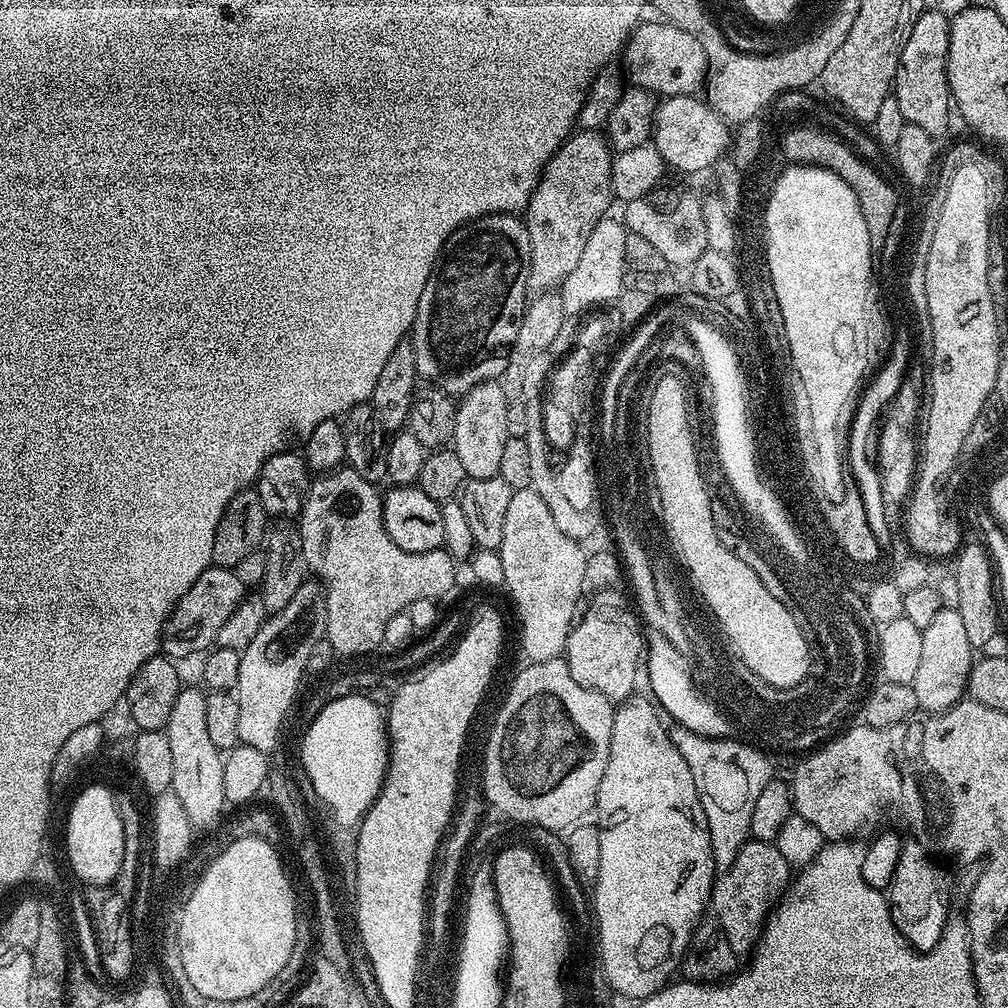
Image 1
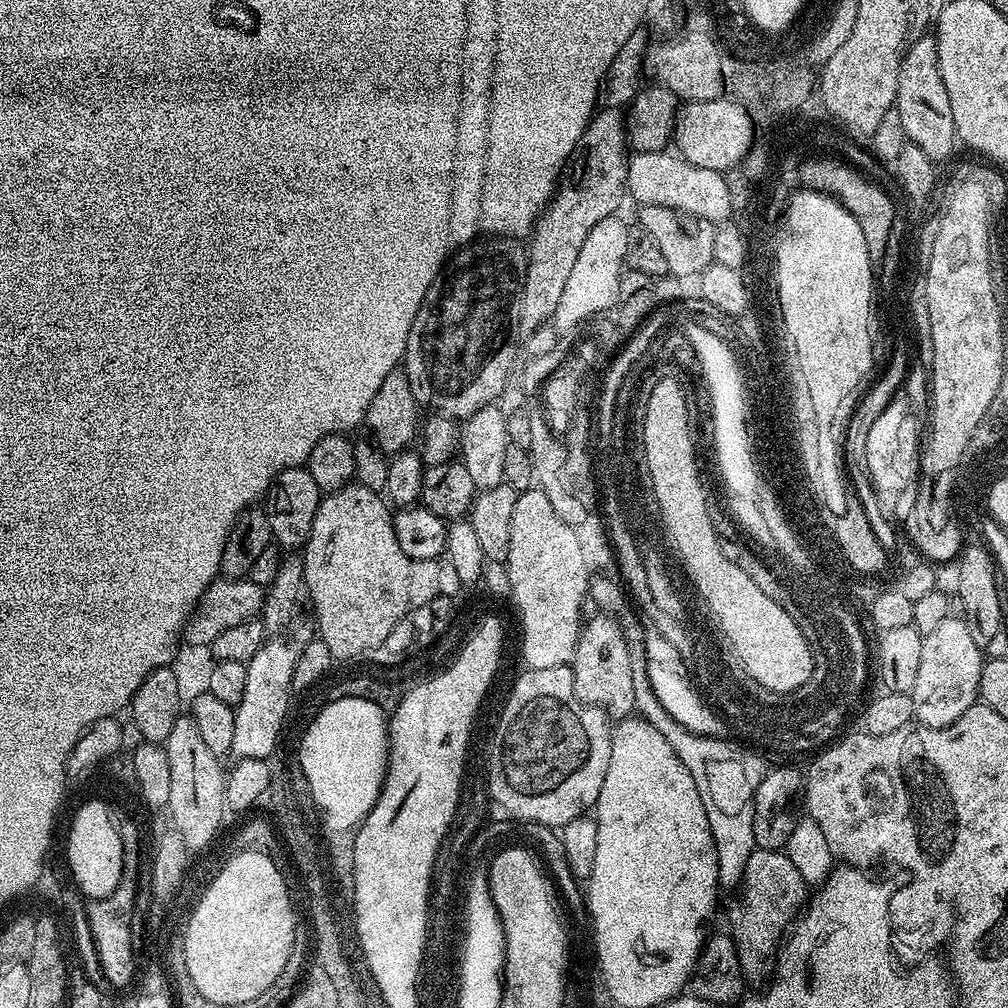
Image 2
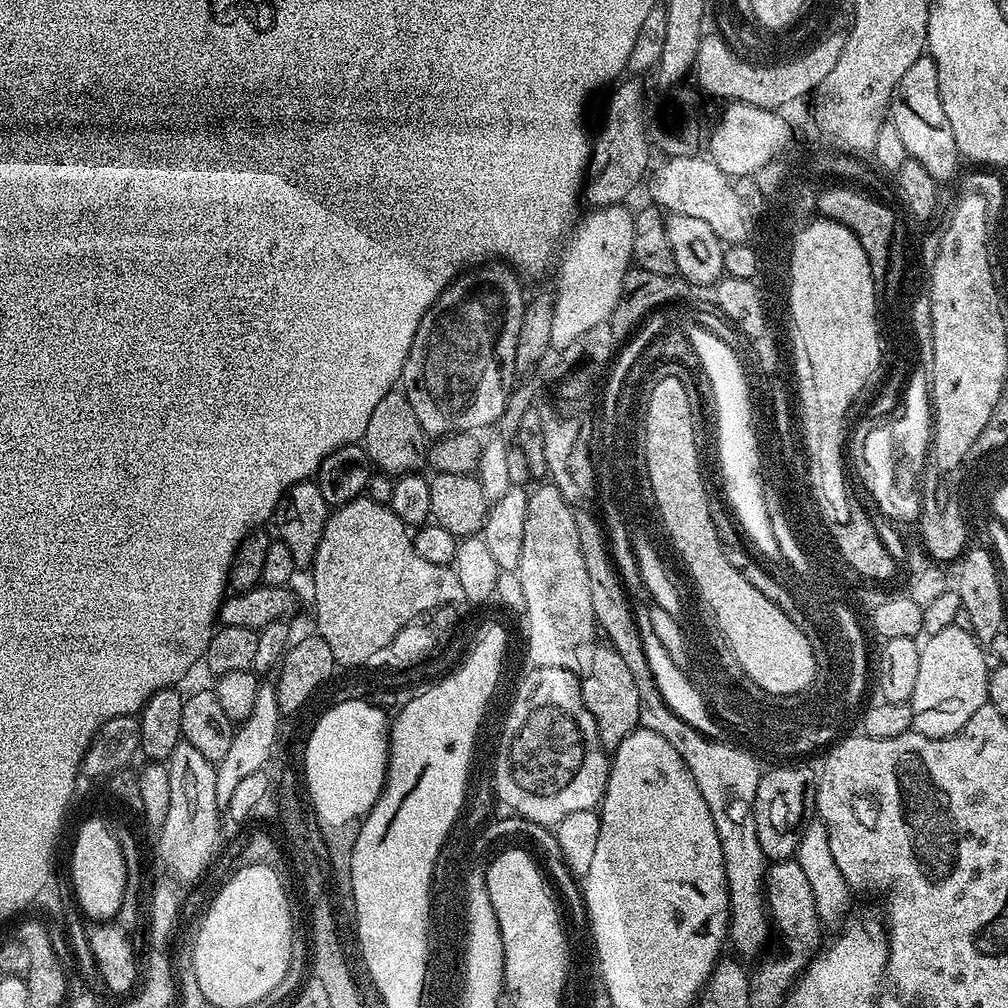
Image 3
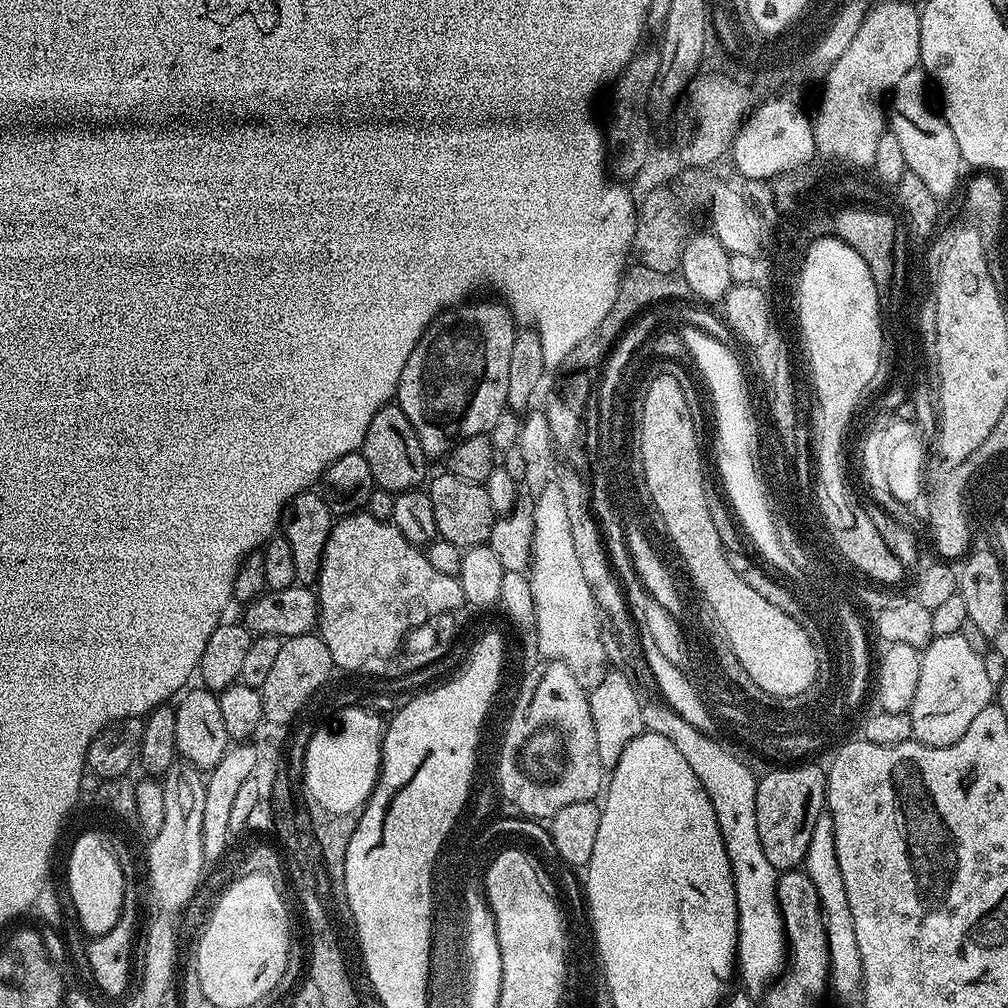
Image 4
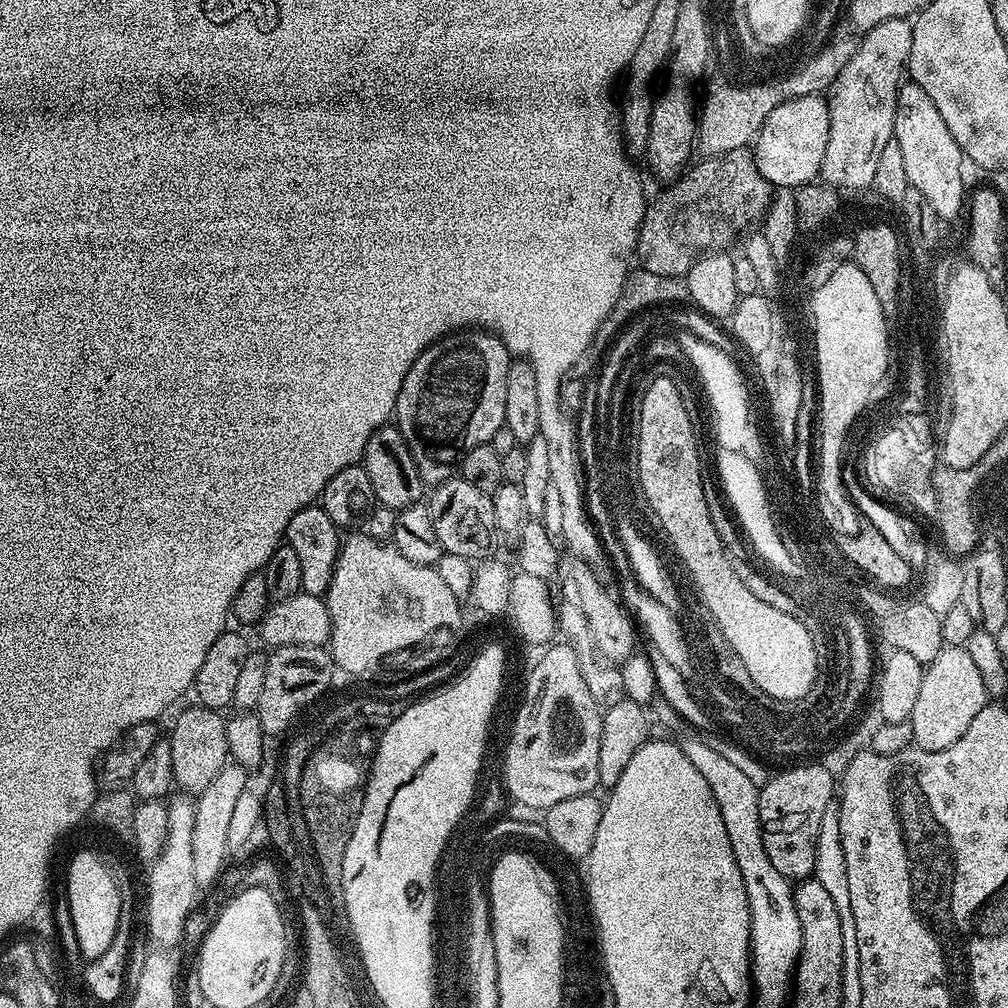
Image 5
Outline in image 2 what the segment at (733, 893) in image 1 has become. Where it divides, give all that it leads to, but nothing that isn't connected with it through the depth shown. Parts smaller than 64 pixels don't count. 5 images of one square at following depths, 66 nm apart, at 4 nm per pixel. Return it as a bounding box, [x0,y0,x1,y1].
[727,848,810,986]

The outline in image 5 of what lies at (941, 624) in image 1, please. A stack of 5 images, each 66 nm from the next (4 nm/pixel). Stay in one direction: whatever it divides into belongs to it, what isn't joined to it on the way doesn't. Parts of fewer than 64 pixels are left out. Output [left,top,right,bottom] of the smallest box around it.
[910,645,988,752]

